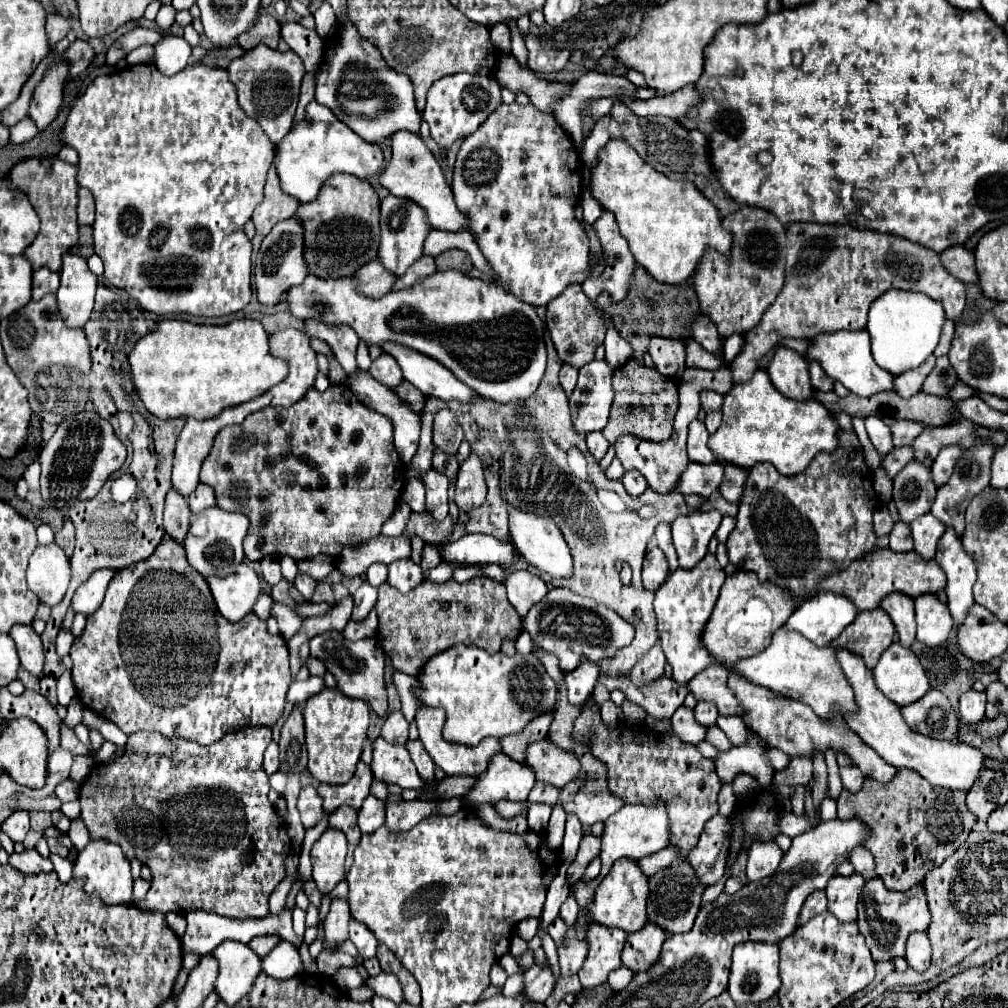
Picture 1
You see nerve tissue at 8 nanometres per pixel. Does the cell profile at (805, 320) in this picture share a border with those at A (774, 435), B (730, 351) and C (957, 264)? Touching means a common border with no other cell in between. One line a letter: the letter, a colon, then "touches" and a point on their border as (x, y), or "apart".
A: touches (747, 379)
B: touches (740, 350)
C: touches (948, 271)

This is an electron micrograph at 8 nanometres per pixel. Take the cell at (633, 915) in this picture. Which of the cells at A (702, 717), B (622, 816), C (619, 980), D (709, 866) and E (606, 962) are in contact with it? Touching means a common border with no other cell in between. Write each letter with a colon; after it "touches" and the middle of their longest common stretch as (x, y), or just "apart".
A: apart
B: touches (602, 879)
C: apart
D: apart
E: touches (609, 927)

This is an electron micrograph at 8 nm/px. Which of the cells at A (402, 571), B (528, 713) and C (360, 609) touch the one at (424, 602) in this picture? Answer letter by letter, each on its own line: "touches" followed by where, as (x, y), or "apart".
A: touches (404, 592)
B: touches (457, 645)
C: touches (376, 598)

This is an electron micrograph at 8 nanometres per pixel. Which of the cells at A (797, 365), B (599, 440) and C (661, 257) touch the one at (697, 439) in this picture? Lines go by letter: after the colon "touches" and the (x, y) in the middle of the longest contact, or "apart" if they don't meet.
A: apart
B: apart
C: apart

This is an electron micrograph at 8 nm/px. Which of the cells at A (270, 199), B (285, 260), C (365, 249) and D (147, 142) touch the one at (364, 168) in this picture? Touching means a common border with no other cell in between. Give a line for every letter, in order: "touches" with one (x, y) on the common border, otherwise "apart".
A: touches (281, 187)
B: apart
C: touches (328, 179)
D: touches (276, 154)

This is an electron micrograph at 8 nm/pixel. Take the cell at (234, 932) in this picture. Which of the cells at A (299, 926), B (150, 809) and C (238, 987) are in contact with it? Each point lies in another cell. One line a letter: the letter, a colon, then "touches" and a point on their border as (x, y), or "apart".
A: touches (292, 926)
B: touches (226, 916)
C: touches (230, 939)

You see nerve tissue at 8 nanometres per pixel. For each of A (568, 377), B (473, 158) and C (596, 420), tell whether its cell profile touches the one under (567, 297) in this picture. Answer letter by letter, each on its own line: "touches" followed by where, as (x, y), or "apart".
A: touches (570, 364)
B: touches (562, 292)
C: touches (586, 363)

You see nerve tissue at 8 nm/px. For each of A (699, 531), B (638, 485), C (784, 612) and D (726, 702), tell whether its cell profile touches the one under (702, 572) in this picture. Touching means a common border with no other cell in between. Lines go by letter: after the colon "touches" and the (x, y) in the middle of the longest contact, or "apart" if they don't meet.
A: touches (695, 565)
B: apart
C: touches (708, 621)
D: touches (701, 671)

